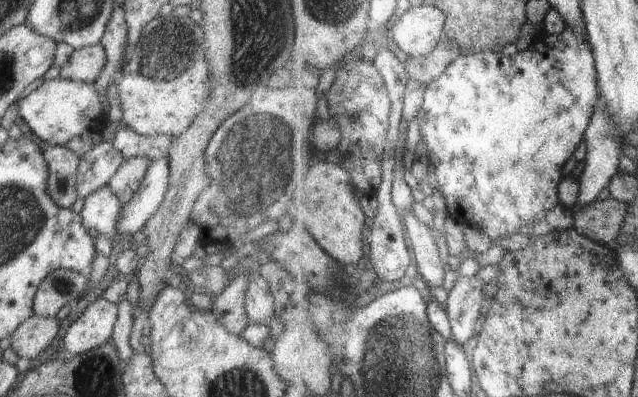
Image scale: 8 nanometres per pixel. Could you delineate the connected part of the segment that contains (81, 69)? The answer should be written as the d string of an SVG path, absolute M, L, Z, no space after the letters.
M99 43L74 50L70 61L60 67L60 76L71 81L94 83L107 63L107 55Z

